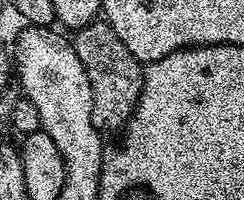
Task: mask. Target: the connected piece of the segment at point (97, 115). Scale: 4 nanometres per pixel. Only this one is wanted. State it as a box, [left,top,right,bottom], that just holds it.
[72,20,143,132]

